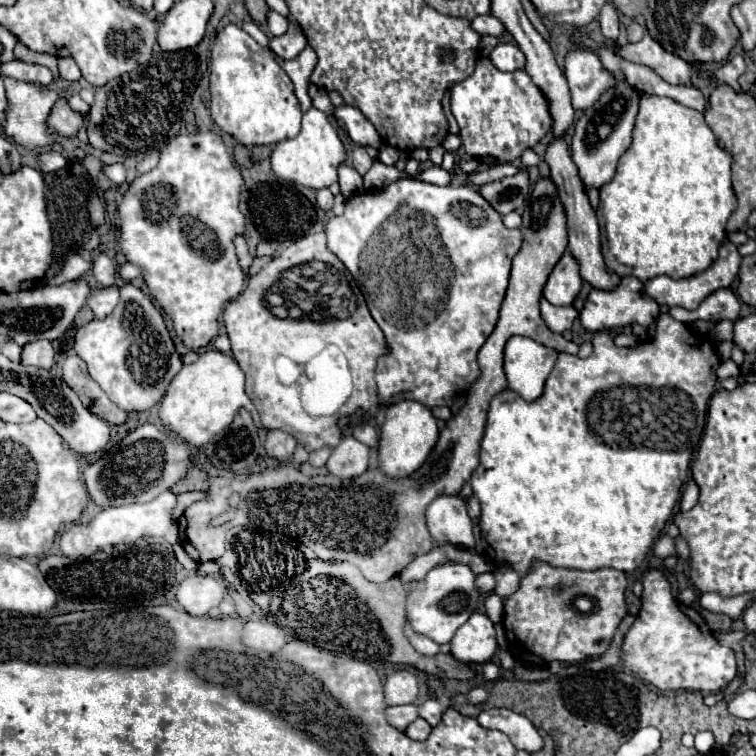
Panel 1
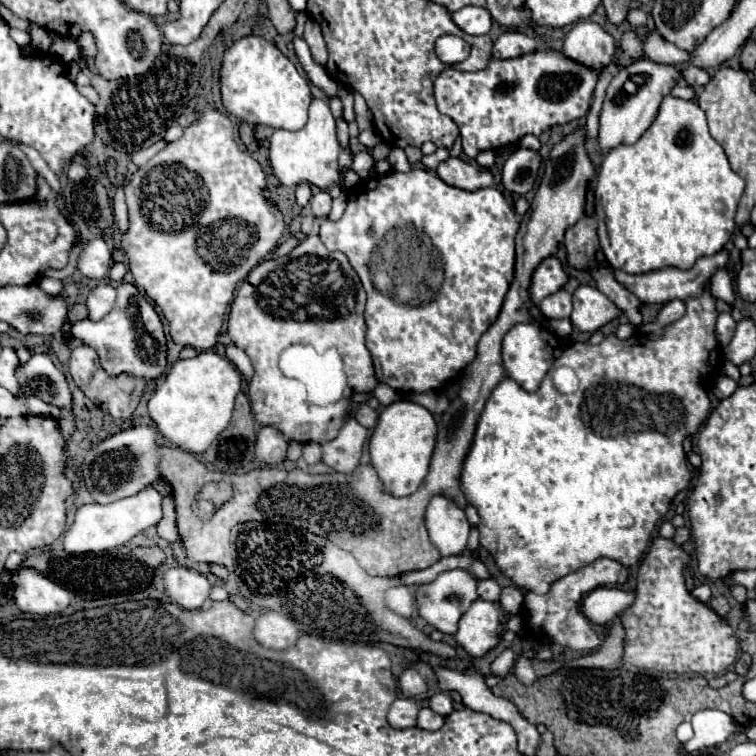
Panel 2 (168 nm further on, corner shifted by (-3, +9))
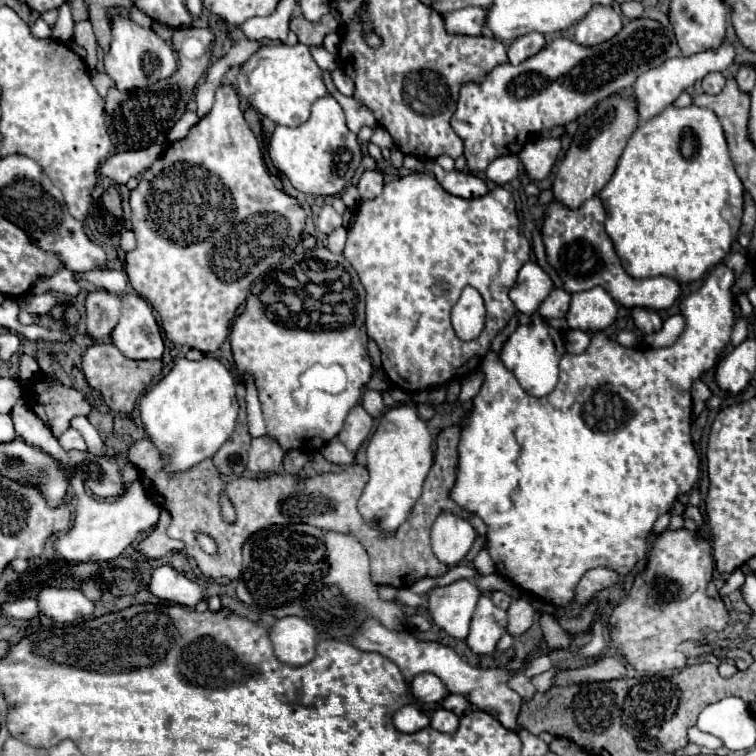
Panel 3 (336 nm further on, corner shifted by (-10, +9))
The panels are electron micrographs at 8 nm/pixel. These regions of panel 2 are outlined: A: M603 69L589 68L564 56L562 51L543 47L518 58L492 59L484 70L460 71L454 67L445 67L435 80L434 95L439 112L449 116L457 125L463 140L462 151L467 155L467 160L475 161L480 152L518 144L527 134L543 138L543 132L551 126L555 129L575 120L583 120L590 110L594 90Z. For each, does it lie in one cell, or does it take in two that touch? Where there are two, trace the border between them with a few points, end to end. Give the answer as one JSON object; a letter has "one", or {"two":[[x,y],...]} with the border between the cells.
{"A":"one"}

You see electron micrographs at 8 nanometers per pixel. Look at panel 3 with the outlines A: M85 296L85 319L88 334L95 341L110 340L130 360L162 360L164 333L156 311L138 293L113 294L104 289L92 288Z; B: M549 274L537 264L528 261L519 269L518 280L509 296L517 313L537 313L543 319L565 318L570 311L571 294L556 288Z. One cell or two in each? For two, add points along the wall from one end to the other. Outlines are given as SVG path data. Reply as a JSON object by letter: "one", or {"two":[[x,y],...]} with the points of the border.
{"A":{"two":[[121,295],[120,315],[108,334],[108,339]]},"B":{"two":[[555,287],[541,302],[537,312]]}}

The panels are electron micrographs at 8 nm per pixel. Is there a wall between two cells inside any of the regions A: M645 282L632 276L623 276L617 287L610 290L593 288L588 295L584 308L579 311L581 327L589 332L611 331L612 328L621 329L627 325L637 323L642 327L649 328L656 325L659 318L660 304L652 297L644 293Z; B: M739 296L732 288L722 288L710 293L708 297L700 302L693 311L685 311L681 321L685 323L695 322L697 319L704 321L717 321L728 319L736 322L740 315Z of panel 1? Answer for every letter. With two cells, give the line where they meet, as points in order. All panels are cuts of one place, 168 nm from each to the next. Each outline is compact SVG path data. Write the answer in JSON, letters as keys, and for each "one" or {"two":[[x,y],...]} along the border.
{"A":"one","B":"one"}

